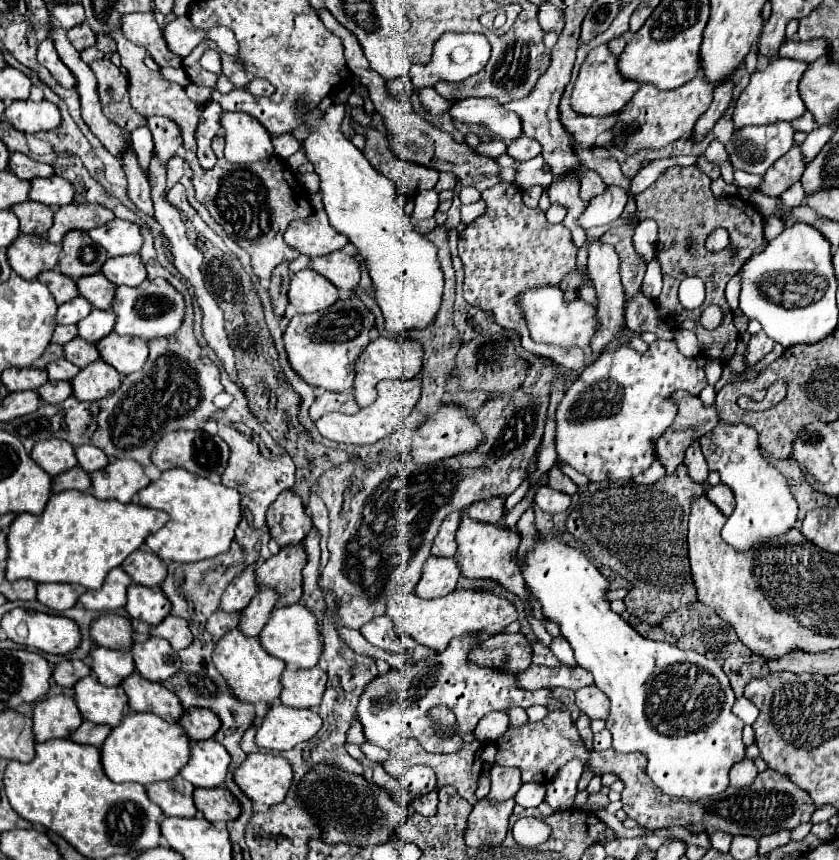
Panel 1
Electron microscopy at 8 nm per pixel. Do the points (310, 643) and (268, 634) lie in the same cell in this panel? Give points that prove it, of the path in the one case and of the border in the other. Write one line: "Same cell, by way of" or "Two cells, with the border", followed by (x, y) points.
Same cell, by way of (289, 641)

